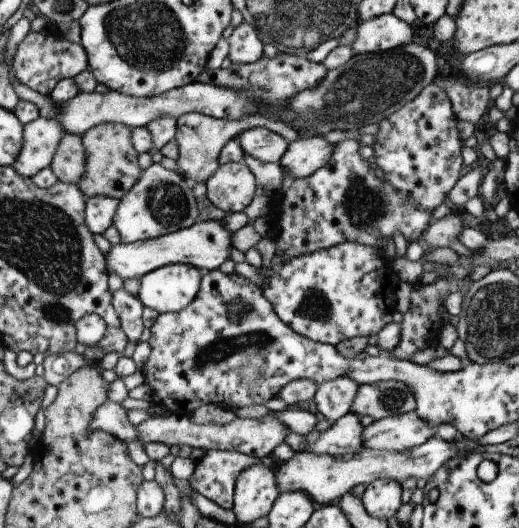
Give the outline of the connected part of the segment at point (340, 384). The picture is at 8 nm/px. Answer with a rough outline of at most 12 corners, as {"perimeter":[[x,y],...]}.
{"perimeter":[[340,377],[319,384],[311,400],[320,418],[349,412],[359,385]]}

